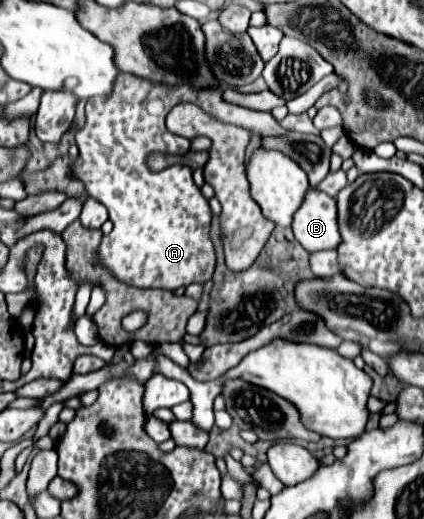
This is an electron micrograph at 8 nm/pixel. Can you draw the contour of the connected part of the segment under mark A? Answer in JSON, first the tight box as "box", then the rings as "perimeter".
{"box":[73,73,285,289],"perimeter":[[[121,73],[117,77],[117,85],[113,89],[113,97],[109,101],[101,101],[101,97],[93,97],[87,101],[87,121],[77,131],[77,147],[79,157],[73,165],[73,171],[83,181],[89,197],[101,201],[107,211],[109,219],[113,221],[113,229],[109,235],[103,237],[99,245],[99,259],[101,263],[111,269],[119,281],[125,281],[135,287],[143,289],[179,289],[191,283],[207,283],[213,277],[215,269],[215,247],[211,241],[211,219],[213,213],[209,209],[209,201],[203,197],[201,189],[195,185],[191,177],[191,169],[185,165],[173,165],[159,173],[151,173],[145,165],[145,159],[153,151],[161,153],[187,153],[191,141],[179,135],[173,135],[165,127],[167,113],[179,103],[195,103],[201,109],[207,109],[209,115],[223,123],[233,123],[245,129],[253,129],[257,135],[273,135],[285,133],[279,123],[273,119],[271,113],[251,111],[239,105],[225,103],[221,99],[221,89],[205,89],[205,93],[197,93],[187,85],[181,89],[169,89],[167,85],[151,85],[151,81],[141,81],[141,77],[133,77],[131,73]]]}

